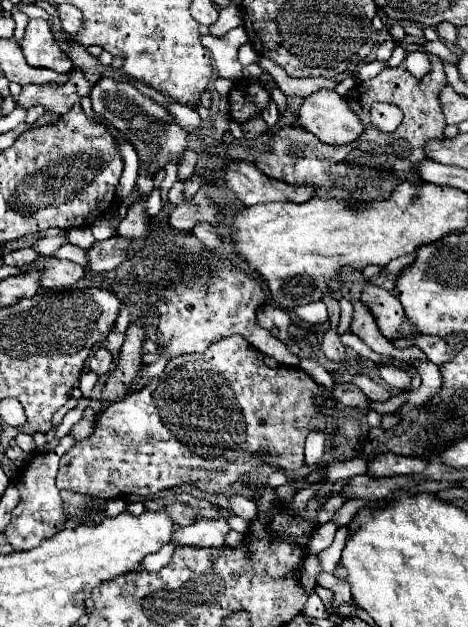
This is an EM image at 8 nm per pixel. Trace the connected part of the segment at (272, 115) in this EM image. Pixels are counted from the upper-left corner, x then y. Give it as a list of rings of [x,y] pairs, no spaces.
[[[270,100],[268,102],[268,106],[264,108],[264,112],[262,112],[262,118],[268,122],[268,126],[270,128],[274,128],[276,126],[276,122],[278,122],[278,106],[276,106],[276,102],[274,100]]]

